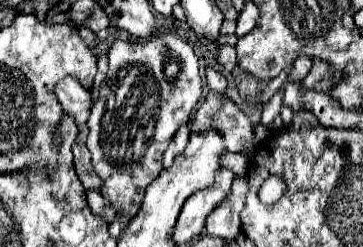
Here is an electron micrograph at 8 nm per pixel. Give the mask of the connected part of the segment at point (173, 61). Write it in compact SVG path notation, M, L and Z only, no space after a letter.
M171 33L145 41L117 39L107 57L109 71L87 121L87 147L93 167L103 179L99 191L105 201L119 213L135 217L147 185L161 173L163 151L177 129L189 121L193 107L201 99L201 75L195 51Z

